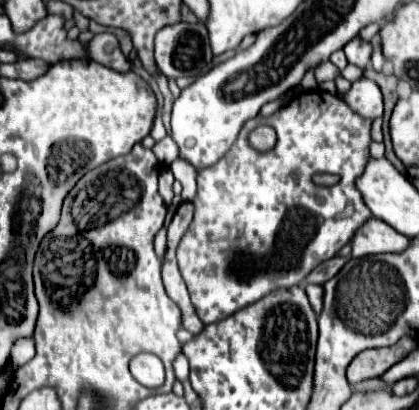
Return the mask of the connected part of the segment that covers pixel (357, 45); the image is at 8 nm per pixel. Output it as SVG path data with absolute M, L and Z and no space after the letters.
M351 39L347 45L345 45L345 55L347 55L347 61L351 63L351 65L357 65L357 67L361 67L361 69L365 69L367 65L369 65L369 59L371 59L371 51L373 51L373 47L371 47L371 43L367 43L367 41L361 41L361 39Z

